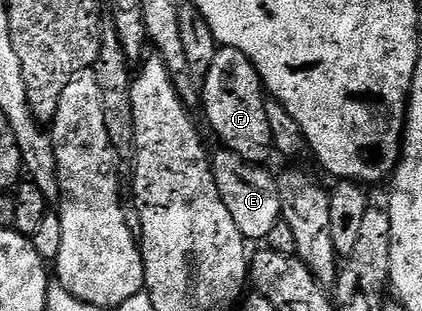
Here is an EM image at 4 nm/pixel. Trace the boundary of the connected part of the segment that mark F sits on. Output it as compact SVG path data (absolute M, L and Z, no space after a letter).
M224 45L213 55L213 67L209 67L209 75L201 81L201 113L207 116L213 132L219 136L219 145L236 153L241 159L245 159L251 165L262 166L267 156L272 156L273 146L271 132L269 131L269 119L265 119L265 90L259 73L254 63L241 51Z

